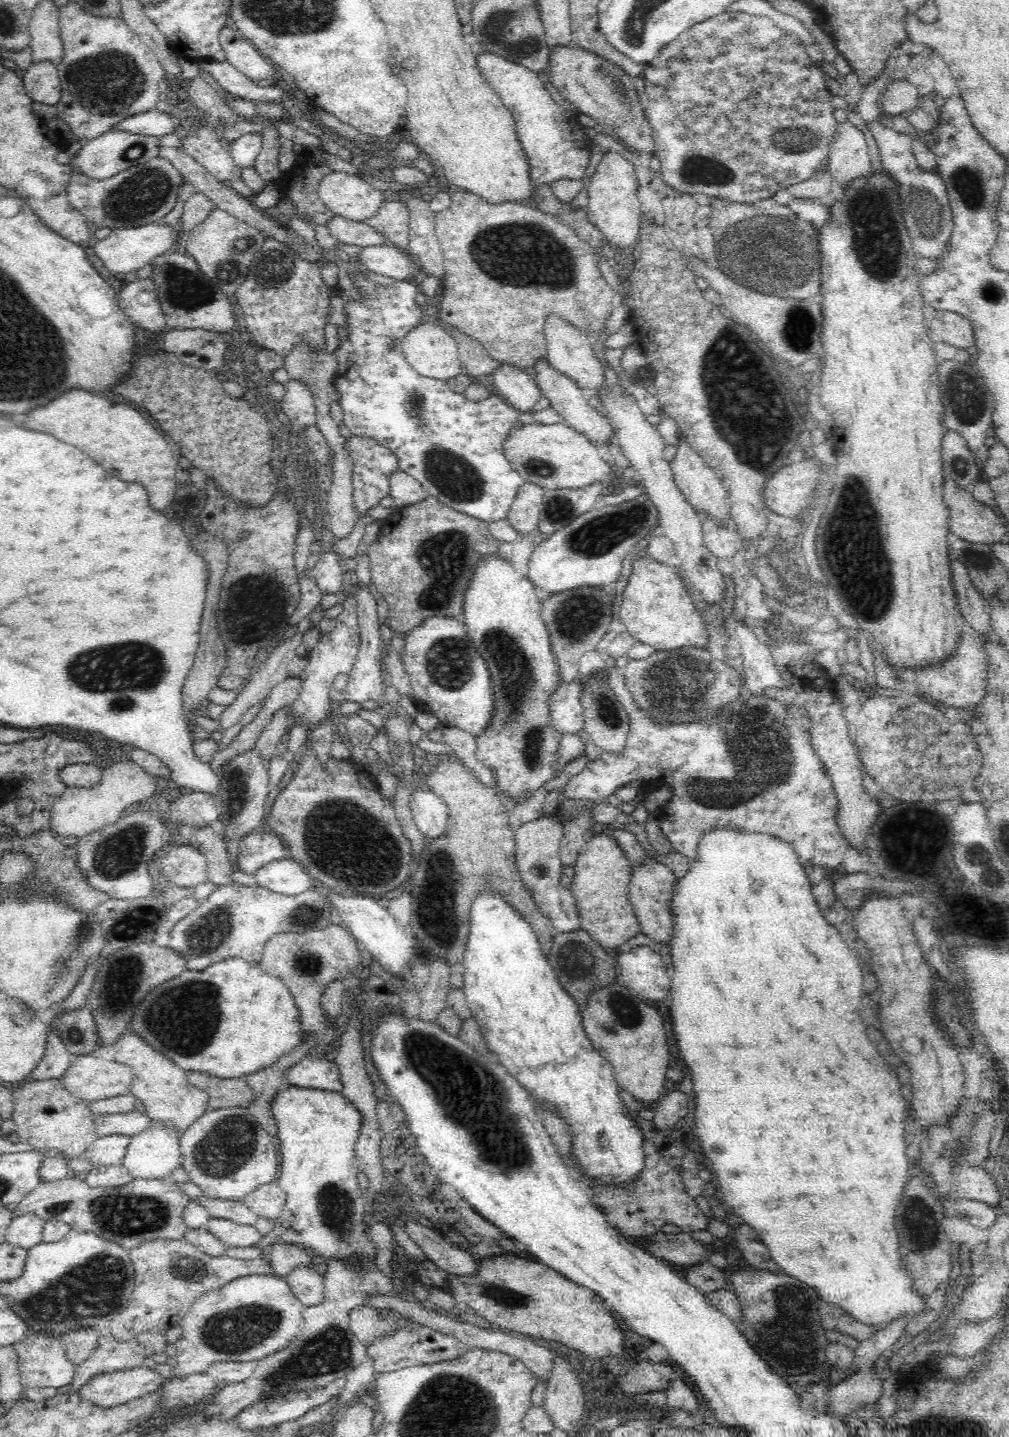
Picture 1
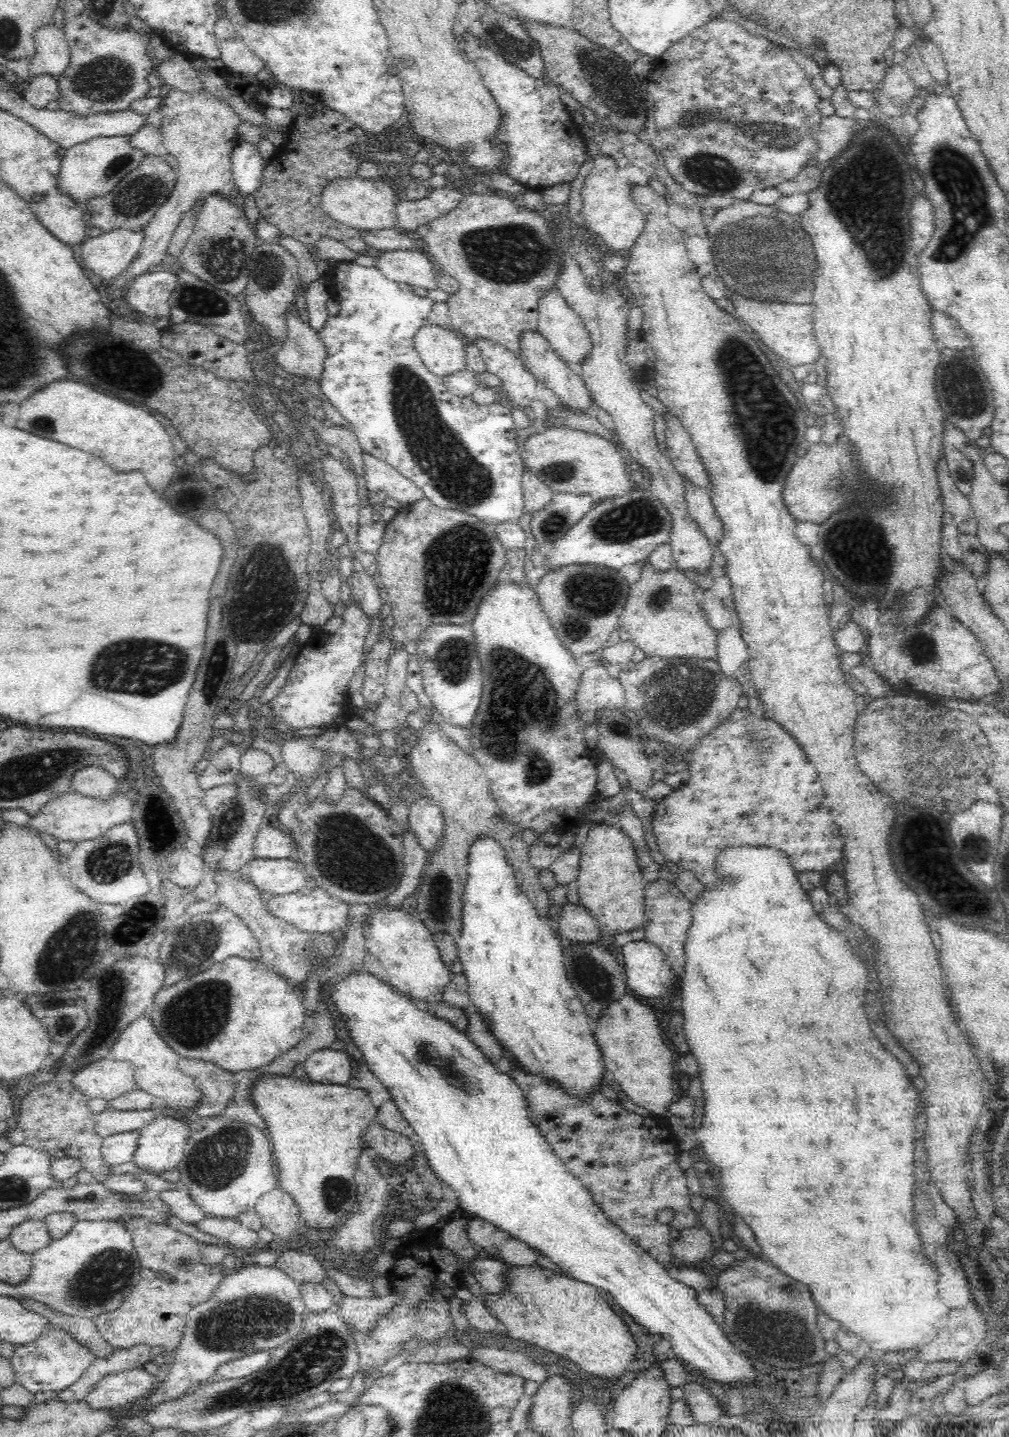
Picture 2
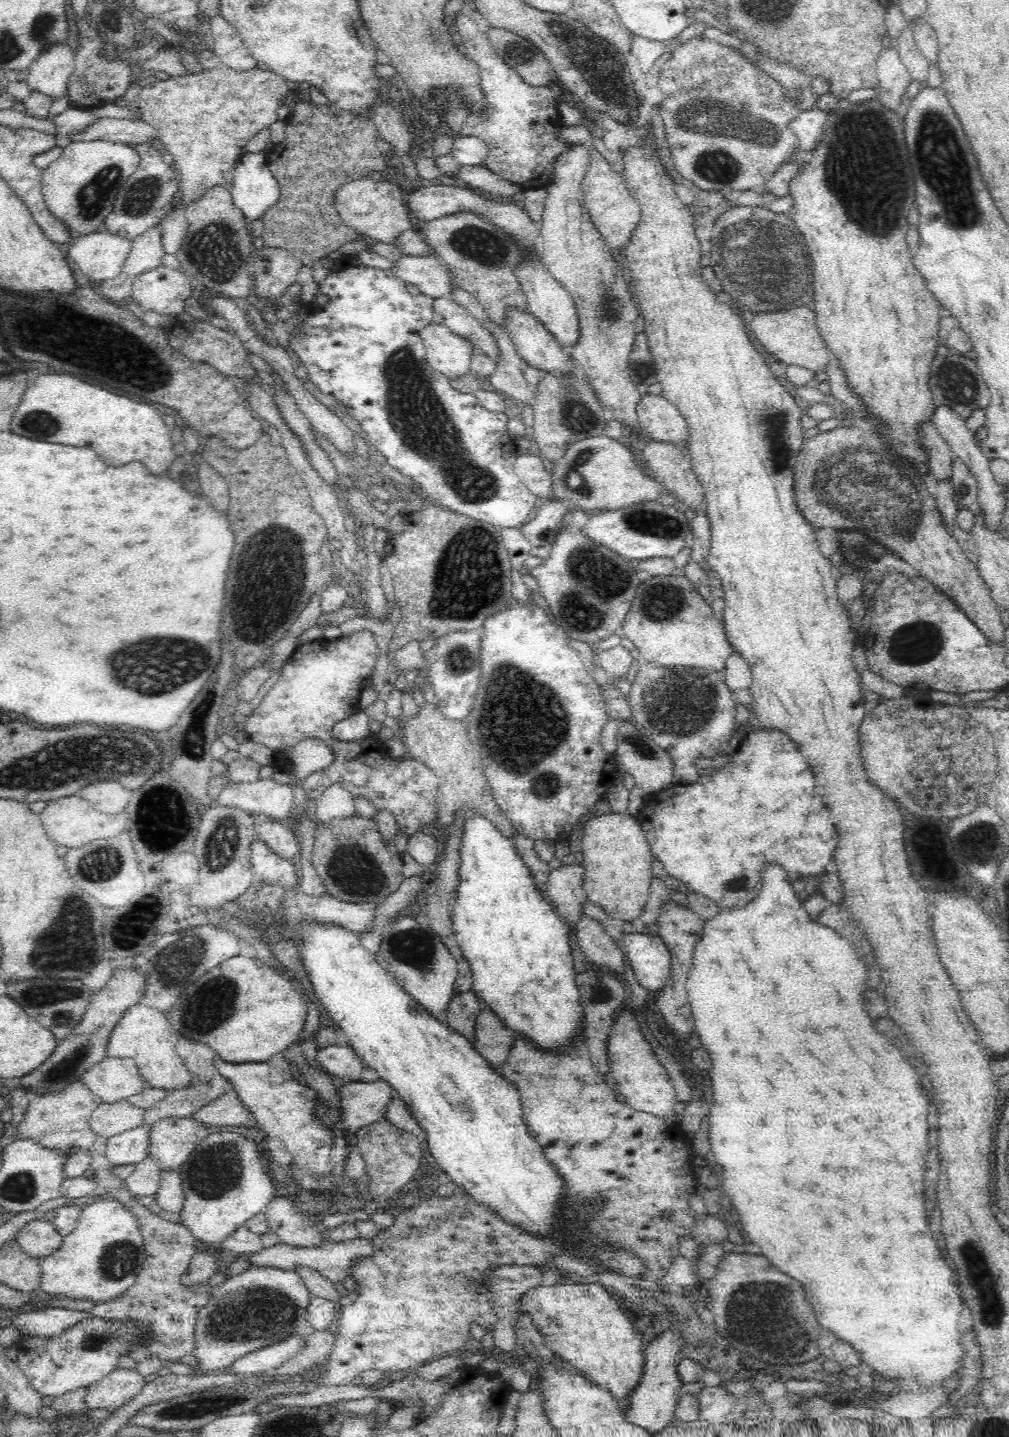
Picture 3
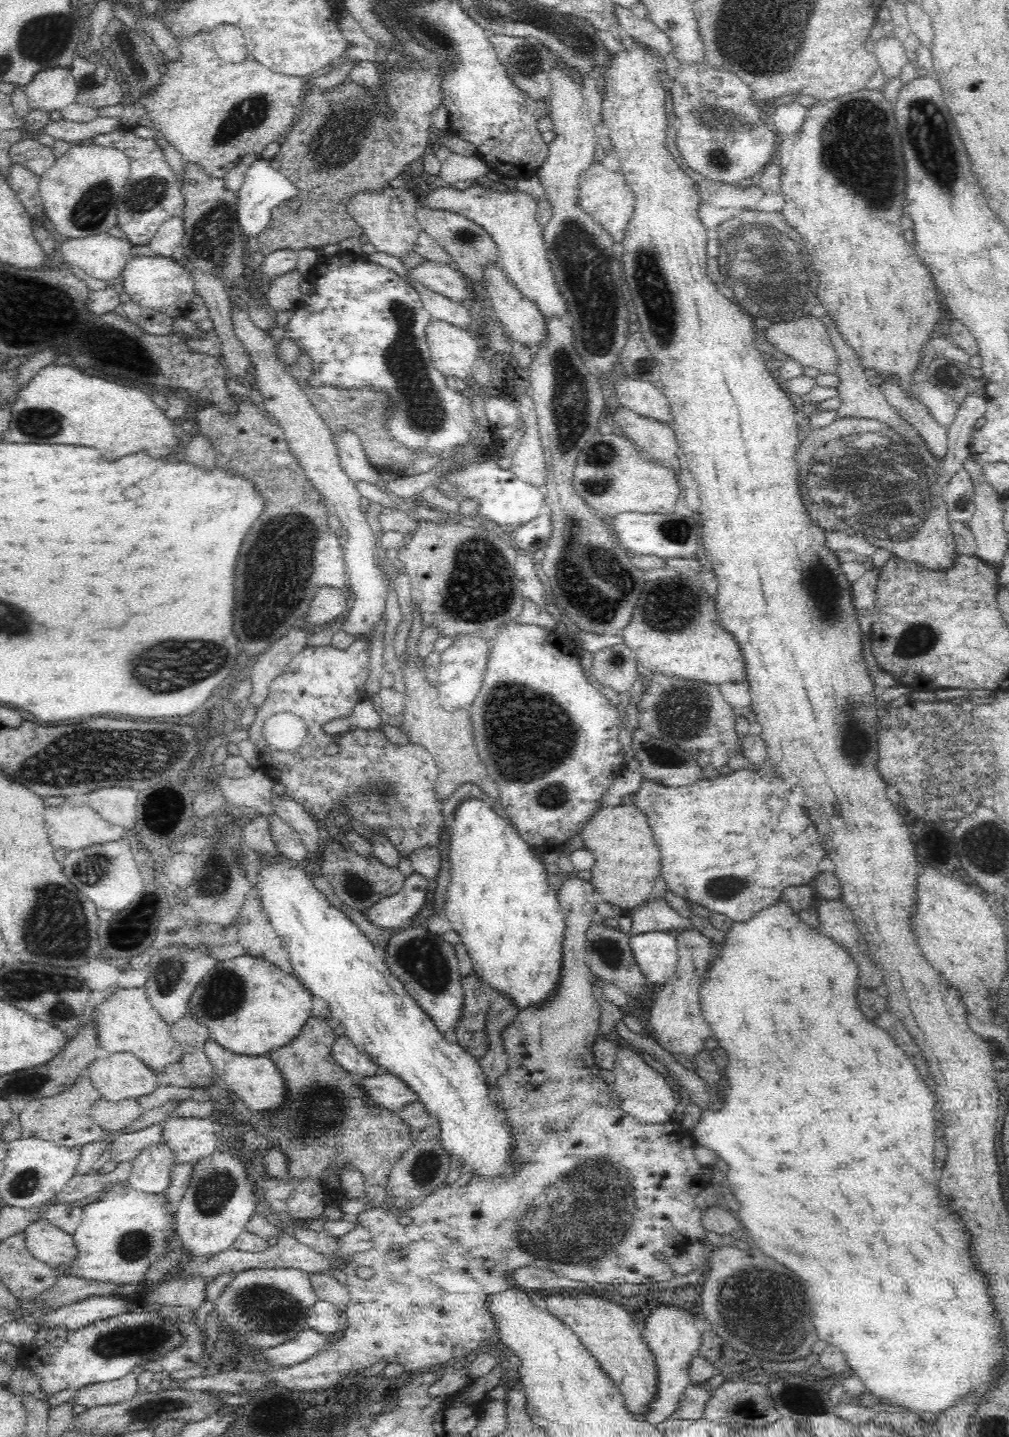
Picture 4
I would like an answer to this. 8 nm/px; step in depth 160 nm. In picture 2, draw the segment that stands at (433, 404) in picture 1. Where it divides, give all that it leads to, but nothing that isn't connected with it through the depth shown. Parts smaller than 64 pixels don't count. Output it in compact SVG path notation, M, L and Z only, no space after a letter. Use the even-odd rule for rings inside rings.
M355 261L338 262L337 265L332 266L326 273L327 279L330 281L330 290L332 290L332 297L337 300L340 305L340 310L336 315L328 315L324 320L324 326L320 330L316 330L316 335L324 345L326 357L322 363L322 374L316 378L320 386L322 394L326 396L328 402L338 409L338 412L348 420L351 424L352 431L357 434L359 443L361 444L364 453L370 453L378 460L386 462L386 464L396 469L402 476L414 482L424 497L429 498L440 509L458 510L482 522L493 523L494 525L500 523L518 522L526 514L524 509L524 495L522 480L523 460L519 453L518 446L520 440L516 436L516 426L512 423L512 415L514 407L510 405L503 398L491 405L479 405L473 401L471 396L454 396L444 384L442 377L430 373L426 369L420 354L417 354L414 346L414 335L418 332L421 326L429 323L429 314L434 303L447 302L449 295L442 290L432 290L427 296L416 296L413 288L409 285L396 283L386 278L380 269L375 267L364 267L355 263Z

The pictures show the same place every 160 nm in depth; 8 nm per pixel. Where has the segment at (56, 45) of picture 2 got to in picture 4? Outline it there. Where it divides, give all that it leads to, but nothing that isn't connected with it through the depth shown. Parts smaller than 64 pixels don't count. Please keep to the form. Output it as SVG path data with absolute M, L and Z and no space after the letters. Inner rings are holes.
M70 69L41 70L24 88L26 100L32 111L52 112L76 102L78 87Z

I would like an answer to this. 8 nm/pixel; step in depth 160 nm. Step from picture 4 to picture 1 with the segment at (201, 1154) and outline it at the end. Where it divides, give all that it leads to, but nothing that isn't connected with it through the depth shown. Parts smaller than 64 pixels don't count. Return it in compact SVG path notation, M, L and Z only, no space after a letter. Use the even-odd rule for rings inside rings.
M154 1120L150 1126L131 1137L122 1164L130 1171L133 1179L167 1179L181 1166L180 1134L176 1125L169 1120Z

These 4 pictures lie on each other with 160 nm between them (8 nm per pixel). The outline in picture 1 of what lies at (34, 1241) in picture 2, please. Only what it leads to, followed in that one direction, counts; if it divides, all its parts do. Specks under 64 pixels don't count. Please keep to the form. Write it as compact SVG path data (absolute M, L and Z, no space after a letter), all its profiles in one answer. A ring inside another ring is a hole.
M24 1214L11 1220L7 1228L6 1241L14 1247L26 1251L43 1242L43 1225L45 1224L36 1214Z

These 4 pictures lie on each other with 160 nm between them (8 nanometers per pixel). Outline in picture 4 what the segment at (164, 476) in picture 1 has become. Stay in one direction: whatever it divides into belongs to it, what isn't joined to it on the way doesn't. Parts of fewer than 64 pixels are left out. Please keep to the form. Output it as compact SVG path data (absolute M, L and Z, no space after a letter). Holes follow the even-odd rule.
M46 366L34 374L26 386L15 392L15 397L10 403L9 419L10 424L2 434L4 442L90 446L96 448L110 462L140 450L146 450L152 458L162 458L172 452L178 442L172 431L173 423L166 417L165 411L160 409L150 396L144 394L144 391L106 382L102 378L86 376L72 366Z

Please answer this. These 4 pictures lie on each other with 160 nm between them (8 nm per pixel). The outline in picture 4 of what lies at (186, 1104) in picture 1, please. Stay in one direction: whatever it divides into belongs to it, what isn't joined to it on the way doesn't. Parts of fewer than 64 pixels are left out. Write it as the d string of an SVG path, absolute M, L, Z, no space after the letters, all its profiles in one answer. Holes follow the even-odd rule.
M145 986L119 988L106 1000L93 1008L98 1044L109 1054L131 1052L145 1062L154 1072L162 1072L170 1062L182 1056L182 1048L170 1034L169 1026L151 1005Z

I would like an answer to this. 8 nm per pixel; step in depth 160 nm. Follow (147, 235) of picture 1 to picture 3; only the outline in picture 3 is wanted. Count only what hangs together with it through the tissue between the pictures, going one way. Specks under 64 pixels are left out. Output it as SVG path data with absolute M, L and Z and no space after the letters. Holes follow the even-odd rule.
M107 231L77 236L70 243L68 256L82 274L98 282L114 279L120 274L133 246L130 239Z

